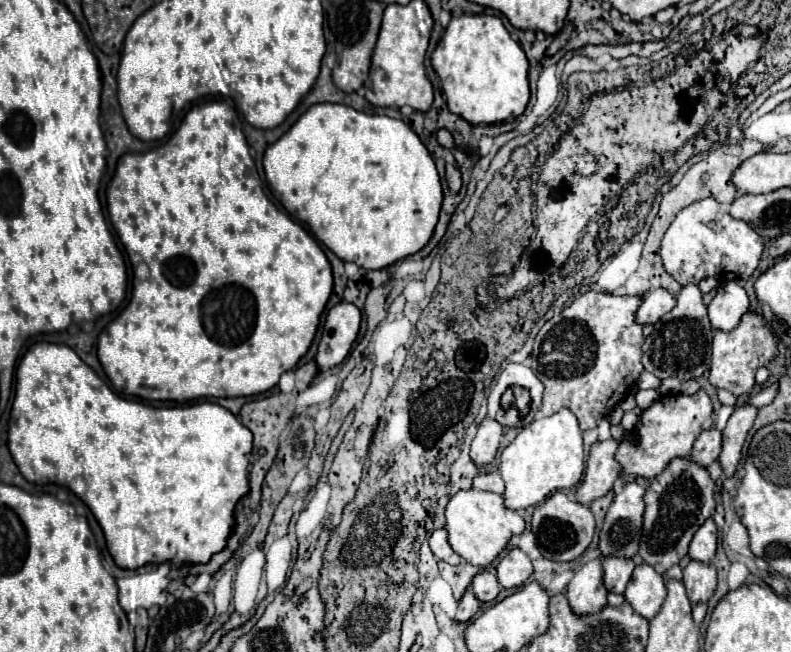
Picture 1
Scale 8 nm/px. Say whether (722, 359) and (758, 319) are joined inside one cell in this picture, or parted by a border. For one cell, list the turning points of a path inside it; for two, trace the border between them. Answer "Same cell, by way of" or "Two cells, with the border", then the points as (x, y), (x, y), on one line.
Same cell, by way of (728, 358), (738, 349), (748, 324)

